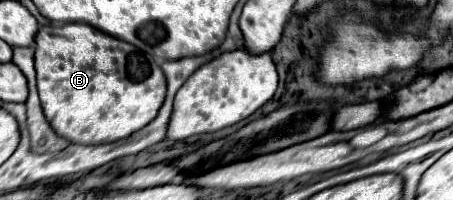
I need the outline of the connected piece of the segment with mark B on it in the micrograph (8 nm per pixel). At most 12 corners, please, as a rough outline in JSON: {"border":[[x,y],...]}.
{"border":[[88,24],[42,26],[44,116],[76,144],[156,118],[152,56]]}

